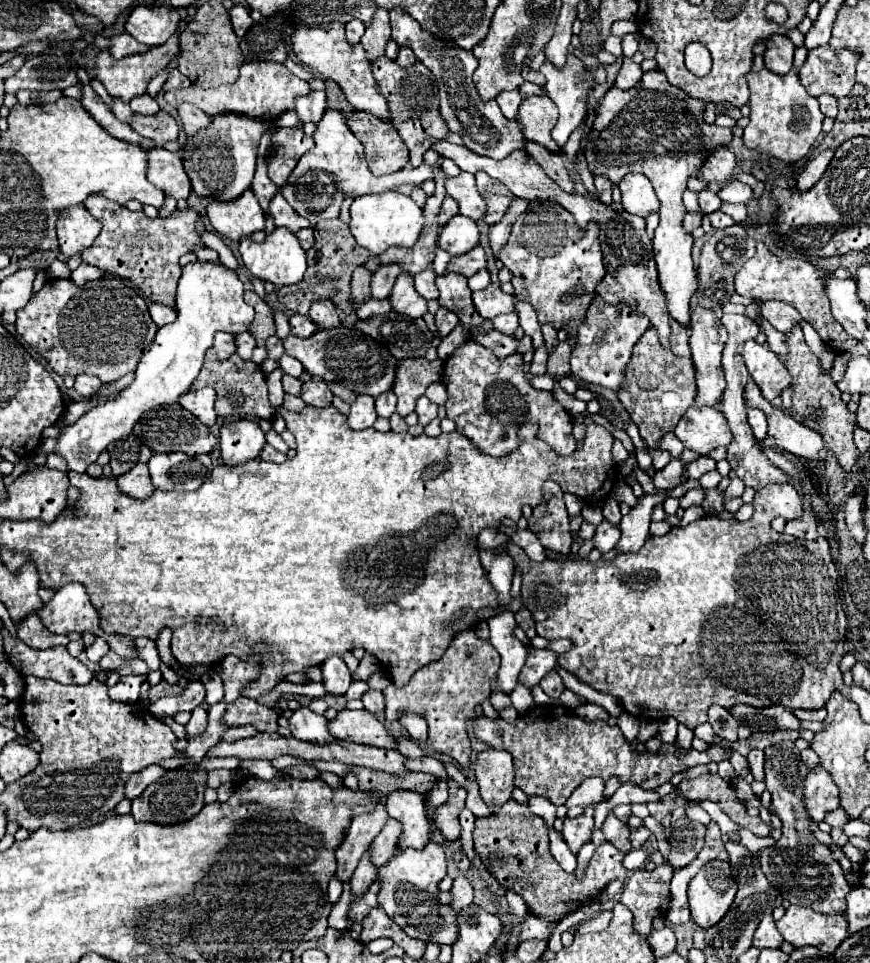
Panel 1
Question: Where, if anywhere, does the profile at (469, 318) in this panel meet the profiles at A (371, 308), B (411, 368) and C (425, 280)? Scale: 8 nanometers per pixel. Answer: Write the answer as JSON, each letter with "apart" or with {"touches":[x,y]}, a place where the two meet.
{"A":"apart","B":"apart","C":{"touches":[436,287]}}

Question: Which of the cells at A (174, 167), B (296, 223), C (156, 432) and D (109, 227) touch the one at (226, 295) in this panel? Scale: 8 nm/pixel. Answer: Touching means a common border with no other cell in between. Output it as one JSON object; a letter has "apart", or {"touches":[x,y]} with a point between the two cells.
{"A":"apart","B":"apart","C":{"touches":[148,410]},"D":{"touches":[176,286]}}

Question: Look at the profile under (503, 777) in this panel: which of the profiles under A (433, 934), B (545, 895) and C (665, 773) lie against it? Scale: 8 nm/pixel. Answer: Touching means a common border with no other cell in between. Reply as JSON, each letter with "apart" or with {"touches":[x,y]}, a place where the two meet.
{"A":"apart","B":{"touches":[501,807]},"C":{"touches":[512,761]}}

